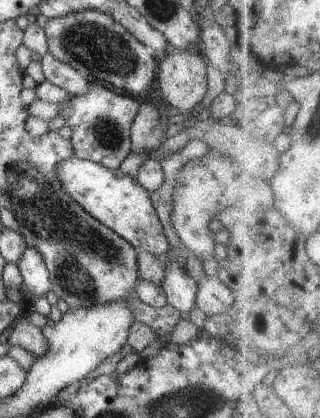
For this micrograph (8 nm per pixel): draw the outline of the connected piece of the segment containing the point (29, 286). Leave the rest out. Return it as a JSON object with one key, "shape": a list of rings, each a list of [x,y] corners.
{"shape":[[[27,247],[16,262],[26,288],[23,294],[29,303],[51,290],[51,279],[45,261],[36,248]]]}

